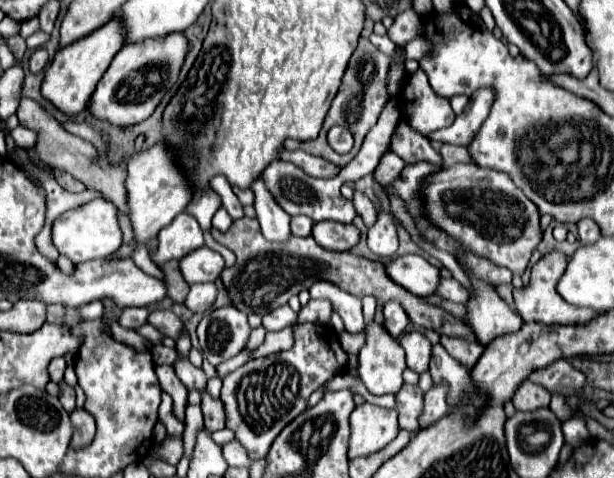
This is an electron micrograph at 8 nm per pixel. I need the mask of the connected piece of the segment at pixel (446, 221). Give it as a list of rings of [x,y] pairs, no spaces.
[[[457,163],[425,183],[425,197],[429,203],[429,215],[433,215],[449,235],[457,237],[473,253],[483,255],[513,273],[521,275],[525,271],[531,251],[543,237],[537,207],[517,185],[511,183],[509,175],[501,171],[483,169],[473,163]]]

